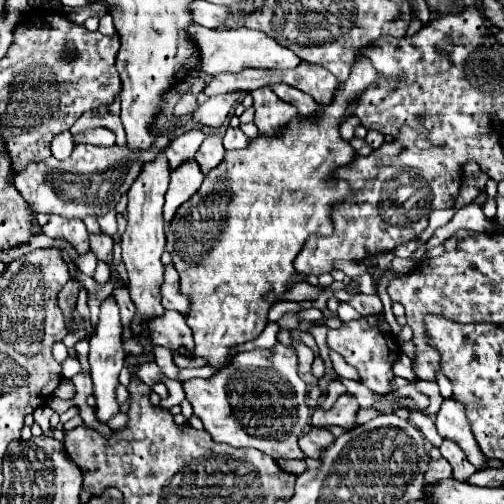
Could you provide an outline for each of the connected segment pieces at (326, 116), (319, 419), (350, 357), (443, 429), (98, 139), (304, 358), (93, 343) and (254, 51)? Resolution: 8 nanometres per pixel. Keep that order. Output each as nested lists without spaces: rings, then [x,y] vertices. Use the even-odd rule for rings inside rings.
[[[364,47],[360,59],[350,69],[350,77],[338,85],[334,101],[320,105],[320,117],[316,121],[300,117],[280,137],[258,135],[248,147],[226,151],[224,161],[204,177],[202,187],[180,205],[176,217],[166,225],[166,251],[172,255],[172,263],[180,273],[180,289],[190,299],[186,323],[194,333],[196,347],[192,353],[184,353],[188,359],[204,357],[214,371],[228,367],[232,361],[230,349],[256,339],[268,323],[268,311],[292,289],[288,283],[300,275],[294,269],[294,259],[304,247],[304,241],[310,235],[332,235],[332,209],[348,199],[352,191],[344,179],[334,179],[334,171],[348,167],[356,157],[354,147],[340,135],[340,123],[348,105],[364,95],[376,79],[380,79],[380,73],[368,61]]]
[[[344,393],[332,409],[316,409],[312,415],[312,425],[314,427],[328,427],[328,425],[340,425],[346,429],[352,429],[356,425],[356,413],[360,405],[354,399],[354,395]]]
[[[372,313],[368,317],[360,317],[356,321],[342,323],[340,329],[328,331],[328,347],[338,351],[348,365],[352,365],[360,373],[360,383],[372,389],[378,395],[390,393],[392,387],[392,365],[396,361],[394,355],[400,355],[400,345],[394,339],[394,333],[384,319],[384,313]]]
[[[454,397],[444,399],[444,403],[438,411],[436,429],[444,439],[456,441],[462,447],[462,451],[466,453],[468,461],[476,469],[488,469],[488,465],[486,465],[488,459],[484,457],[484,453],[480,453],[480,447],[476,445],[476,439],[472,437],[472,429],[468,425],[468,419],[464,415],[464,405],[460,405],[460,401],[456,401]]]
[[[94,127],[94,129],[88,129],[86,133],[82,135],[74,135],[74,143],[80,145],[80,143],[86,143],[86,145],[100,145],[100,147],[110,147],[114,145],[116,137],[110,129],[106,127]]]
[[[292,340],[292,345],[296,349],[296,353],[298,355],[298,373],[300,376],[303,376],[311,370],[311,366],[314,361],[313,352],[302,342]]]
[[[108,297],[102,305],[100,305],[100,321],[96,325],[96,333],[90,339],[90,353],[88,353],[88,361],[90,361],[90,375],[94,381],[94,399],[96,399],[96,407],[94,407],[94,415],[100,423],[108,423],[114,415],[120,413],[120,403],[116,399],[116,387],[120,385],[118,375],[124,369],[124,359],[126,353],[122,349],[120,343],[120,315],[118,315],[118,305],[114,303],[112,297]]]
[[[190,25],[188,27],[190,37],[196,41],[200,49],[200,59],[202,59],[202,69],[208,75],[218,75],[218,73],[238,73],[242,69],[294,69],[300,63],[300,57],[272,41],[262,31],[252,31],[248,27],[238,27],[238,29],[206,29],[200,25]]]

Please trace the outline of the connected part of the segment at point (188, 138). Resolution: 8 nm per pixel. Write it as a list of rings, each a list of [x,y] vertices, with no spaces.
[[[194,129],[194,131],[186,131],[180,137],[172,139],[172,145],[168,145],[168,149],[166,149],[170,169],[176,169],[184,161],[192,159],[198,151],[198,145],[204,141],[204,137],[206,137],[206,133],[202,129]]]

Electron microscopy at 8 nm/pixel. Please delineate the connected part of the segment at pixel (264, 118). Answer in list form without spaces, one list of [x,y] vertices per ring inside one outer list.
[[[270,87],[254,89],[250,95],[254,99],[254,109],[256,109],[254,123],[264,135],[274,135],[280,127],[290,123],[294,117],[300,117],[296,107],[282,101]]]

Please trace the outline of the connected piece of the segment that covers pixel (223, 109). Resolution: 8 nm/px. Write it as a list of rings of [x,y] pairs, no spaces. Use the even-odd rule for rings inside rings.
[[[236,91],[236,93],[230,93],[230,95],[216,95],[216,97],[206,99],[204,105],[200,105],[198,111],[194,111],[194,119],[200,125],[206,125],[206,127],[222,125],[242,93],[244,91]]]

